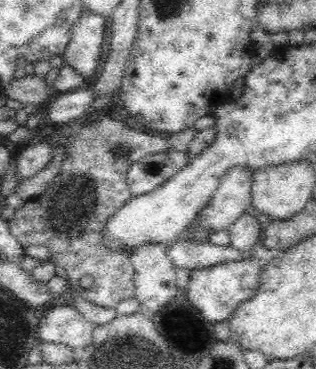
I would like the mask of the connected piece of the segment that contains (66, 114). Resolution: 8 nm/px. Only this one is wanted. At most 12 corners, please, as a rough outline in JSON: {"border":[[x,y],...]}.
{"border":[[79,89],[51,103],[45,120],[62,124],[79,117],[93,96]]}

